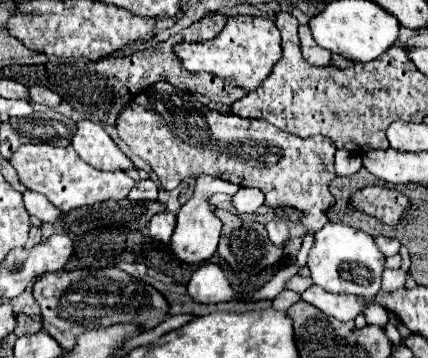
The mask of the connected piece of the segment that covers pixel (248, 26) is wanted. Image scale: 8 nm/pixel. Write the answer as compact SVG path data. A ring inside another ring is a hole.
M260 16L228 18L224 30L214 40L202 44L177 43L173 51L182 58L188 72L210 72L218 78L230 80L248 92L254 90L270 74L270 68L282 58L280 32L276 24Z

